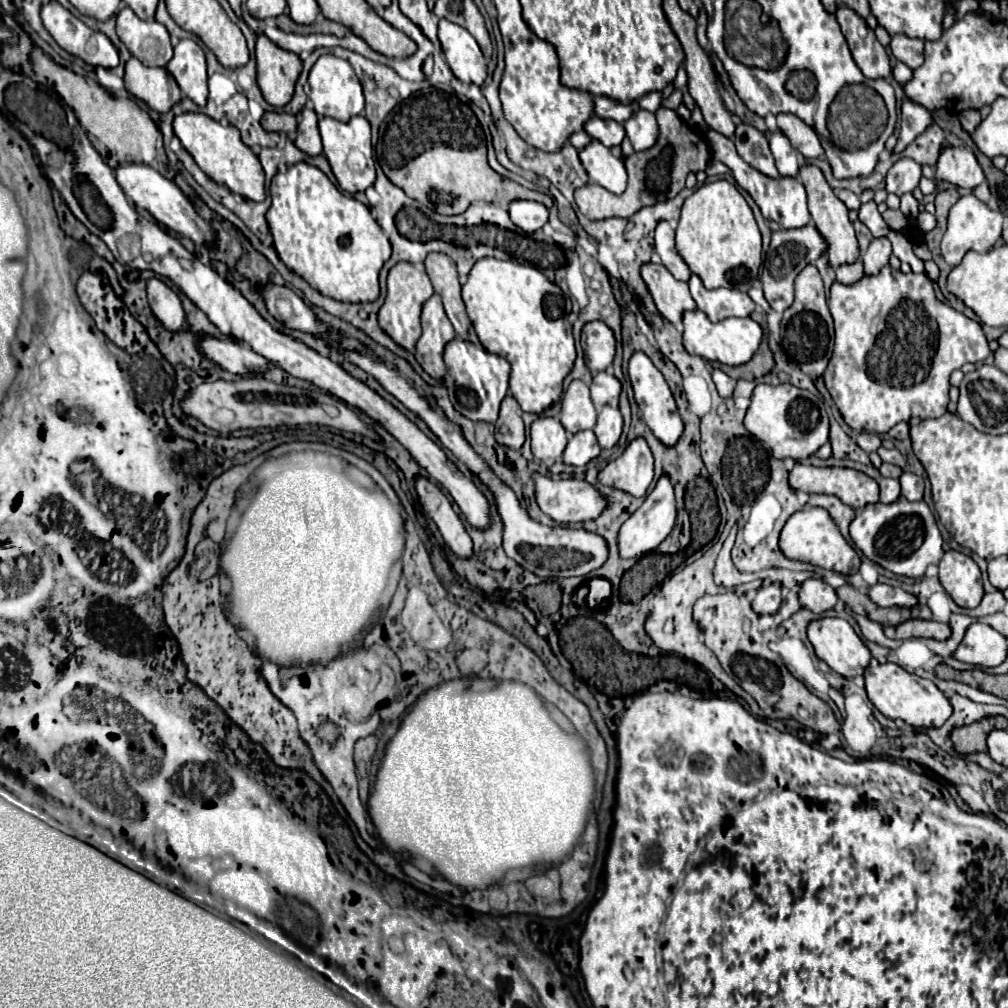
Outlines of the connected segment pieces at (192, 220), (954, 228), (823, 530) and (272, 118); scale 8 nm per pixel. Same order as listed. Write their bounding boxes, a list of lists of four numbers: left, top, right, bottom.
[[114,163,214,243],[942,193,1002,267],[780,507,860,575],[260,111,296,135]]

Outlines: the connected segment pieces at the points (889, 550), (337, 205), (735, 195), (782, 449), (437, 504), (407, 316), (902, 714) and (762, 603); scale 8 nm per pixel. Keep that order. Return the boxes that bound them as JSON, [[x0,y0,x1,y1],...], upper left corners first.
[[850,497,944,577],[266,163,392,303],[676,181,762,291],[744,383,828,461],[416,477,472,559],[378,263,432,351],[864,663,952,729],[752,585,782,615]]

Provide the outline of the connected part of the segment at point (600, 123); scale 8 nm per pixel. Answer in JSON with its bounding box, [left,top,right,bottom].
[582,117,626,147]

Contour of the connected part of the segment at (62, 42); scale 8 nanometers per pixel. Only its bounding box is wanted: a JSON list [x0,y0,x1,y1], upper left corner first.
[40,3,118,69]

